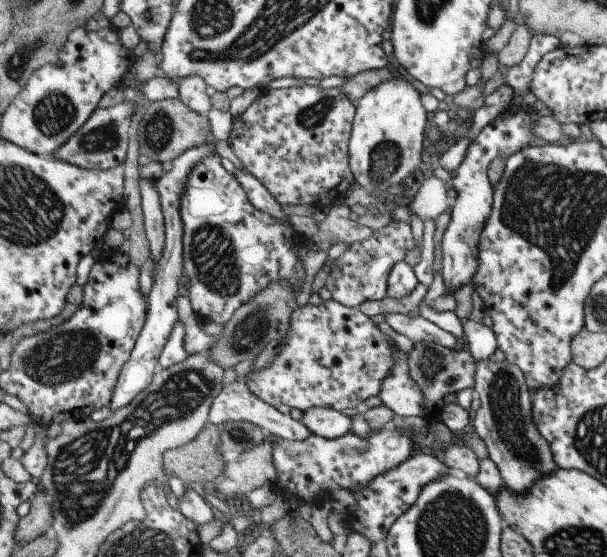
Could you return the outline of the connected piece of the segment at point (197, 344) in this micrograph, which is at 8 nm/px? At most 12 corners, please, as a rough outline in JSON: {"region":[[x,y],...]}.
{"region":[[179,295],[179,320],[185,325],[182,348],[188,355],[207,352],[217,336],[207,335],[188,296]]}

